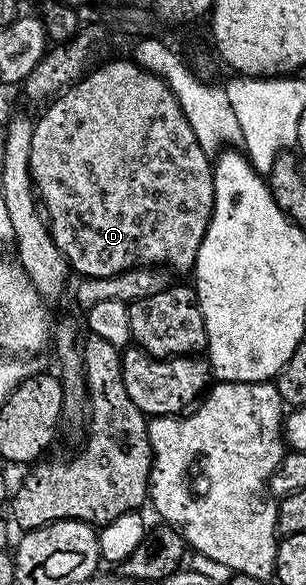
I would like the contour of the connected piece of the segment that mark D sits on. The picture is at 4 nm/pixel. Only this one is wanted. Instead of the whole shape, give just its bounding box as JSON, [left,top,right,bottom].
[31,59,215,278]

